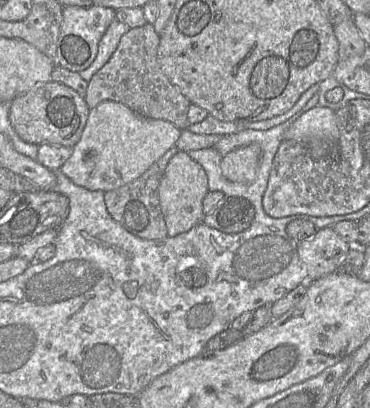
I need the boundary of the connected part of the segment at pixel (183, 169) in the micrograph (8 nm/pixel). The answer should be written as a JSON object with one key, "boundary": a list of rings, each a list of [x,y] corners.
{"boundary":[[[178,150],[169,160],[158,187],[158,198],[161,212],[167,227],[167,235],[189,231],[202,222],[204,216],[202,201],[208,193],[207,175],[200,164],[195,162],[187,152]]]}

